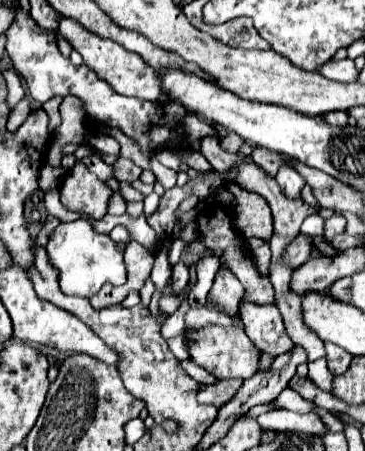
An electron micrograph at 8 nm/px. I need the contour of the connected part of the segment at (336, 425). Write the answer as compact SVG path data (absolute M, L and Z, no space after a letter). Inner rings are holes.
M317 407L313 412L322 419L323 423L328 427L329 431L344 431L343 423L339 419L335 418L332 414L330 414L328 410Z

